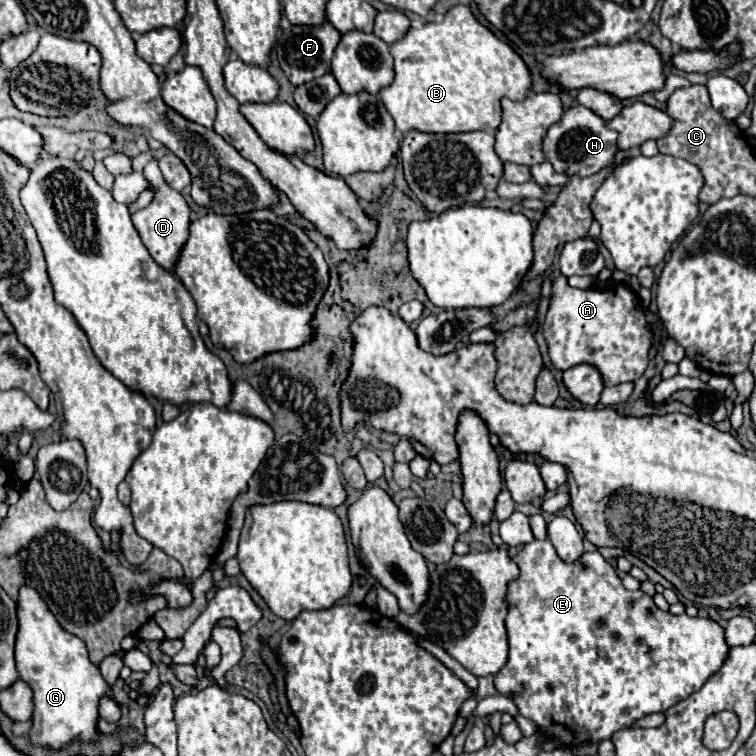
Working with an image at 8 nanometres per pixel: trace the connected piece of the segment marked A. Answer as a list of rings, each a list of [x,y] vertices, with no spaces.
[[[559,276],[555,286],[553,286],[553,296],[549,302],[549,310],[545,316],[545,324],[543,324],[543,332],[549,344],[549,356],[551,362],[557,370],[567,370],[575,364],[587,362],[599,368],[605,386],[615,386],[621,382],[629,382],[629,380],[637,380],[649,362],[649,346],[651,346],[651,334],[647,328],[647,320],[643,314],[643,308],[639,304],[637,294],[627,286],[627,284],[617,284],[613,288],[607,290],[577,290],[571,288],[567,284],[565,276]]]

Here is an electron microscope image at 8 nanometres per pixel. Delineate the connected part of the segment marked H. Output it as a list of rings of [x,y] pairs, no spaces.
[[[573,104],[567,108],[559,122],[555,122],[547,136],[543,138],[543,152],[545,158],[553,164],[555,172],[569,174],[569,176],[591,176],[597,174],[601,168],[607,168],[613,164],[617,154],[617,132],[607,128],[607,122],[601,120],[595,112],[581,104]]]

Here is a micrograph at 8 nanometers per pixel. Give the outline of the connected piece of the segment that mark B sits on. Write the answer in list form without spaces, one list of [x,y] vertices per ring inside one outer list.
[[[455,6],[451,8],[447,14],[445,14],[445,20],[443,22],[429,22],[429,24],[423,24],[421,28],[411,28],[401,40],[397,40],[397,44],[391,46],[391,54],[395,58],[395,80],[391,86],[383,88],[379,92],[387,112],[393,116],[395,120],[395,126],[401,130],[401,132],[409,132],[409,130],[419,130],[419,132],[433,132],[433,134],[451,134],[451,132],[473,132],[473,130],[497,130],[497,124],[501,124],[501,98],[511,98],[511,100],[525,100],[527,94],[531,92],[531,86],[533,86],[533,76],[531,76],[531,70],[527,68],[527,64],[521,60],[521,56],[509,46],[505,44],[503,40],[499,40],[485,24],[481,24],[475,14],[471,12],[469,6]]]

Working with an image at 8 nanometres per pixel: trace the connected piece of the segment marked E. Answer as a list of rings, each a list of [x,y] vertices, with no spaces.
[[[533,540],[529,544],[525,544],[515,556],[513,560],[517,562],[519,566],[519,578],[513,580],[509,584],[509,594],[507,594],[507,600],[511,604],[511,610],[507,614],[507,636],[509,636],[509,660],[507,664],[497,672],[495,676],[495,688],[501,692],[501,694],[509,694],[513,692],[515,694],[515,704],[521,712],[521,716],[525,718],[531,718],[539,730],[547,736],[553,736],[557,740],[561,740],[565,746],[575,746],[579,742],[601,742],[605,738],[611,738],[613,732],[617,730],[623,730],[623,728],[629,728],[637,718],[645,716],[645,714],[651,714],[651,712],[665,712],[667,708],[671,708],[673,704],[685,700],[687,696],[691,696],[693,692],[697,692],[705,680],[709,680],[709,676],[713,676],[721,664],[725,662],[725,656],[729,654],[729,646],[725,644],[725,628],[721,628],[721,624],[717,624],[715,620],[711,618],[701,618],[701,616],[687,616],[687,614],[681,614],[681,616],[671,616],[669,612],[663,612],[655,606],[653,598],[647,596],[643,590],[627,590],[621,582],[621,578],[617,576],[615,568],[599,554],[599,552],[585,552],[579,560],[567,564],[563,562],[553,544],[549,540]]]

